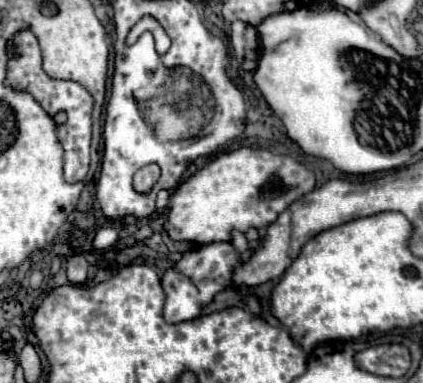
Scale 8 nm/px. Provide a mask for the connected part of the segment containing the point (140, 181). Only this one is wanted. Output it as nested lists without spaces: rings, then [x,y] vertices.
[[[157,163],[145,165],[143,169],[139,169],[139,171],[135,173],[135,179],[133,179],[135,189],[137,189],[137,191],[149,191],[149,189],[157,183],[159,175],[161,175],[161,167],[159,167]]]

